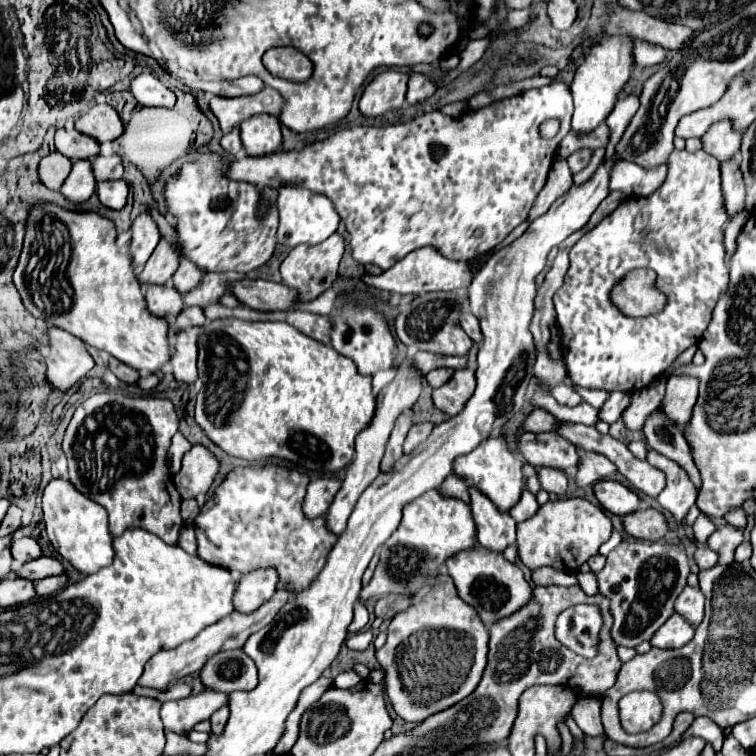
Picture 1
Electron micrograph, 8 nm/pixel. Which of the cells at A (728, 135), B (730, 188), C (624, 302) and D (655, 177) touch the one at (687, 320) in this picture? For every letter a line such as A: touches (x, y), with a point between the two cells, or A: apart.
A: touches (710, 154)
B: touches (722, 190)
C: touches (654, 287)
D: touches (655, 189)

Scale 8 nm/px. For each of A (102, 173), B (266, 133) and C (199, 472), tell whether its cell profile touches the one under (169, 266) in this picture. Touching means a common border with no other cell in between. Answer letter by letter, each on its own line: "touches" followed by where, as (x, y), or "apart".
A: apart
B: apart
C: apart

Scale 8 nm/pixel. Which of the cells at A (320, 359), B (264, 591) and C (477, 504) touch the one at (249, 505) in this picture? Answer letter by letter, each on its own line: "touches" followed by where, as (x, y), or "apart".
A: touches (259, 464)
B: touches (265, 566)
C: apart

